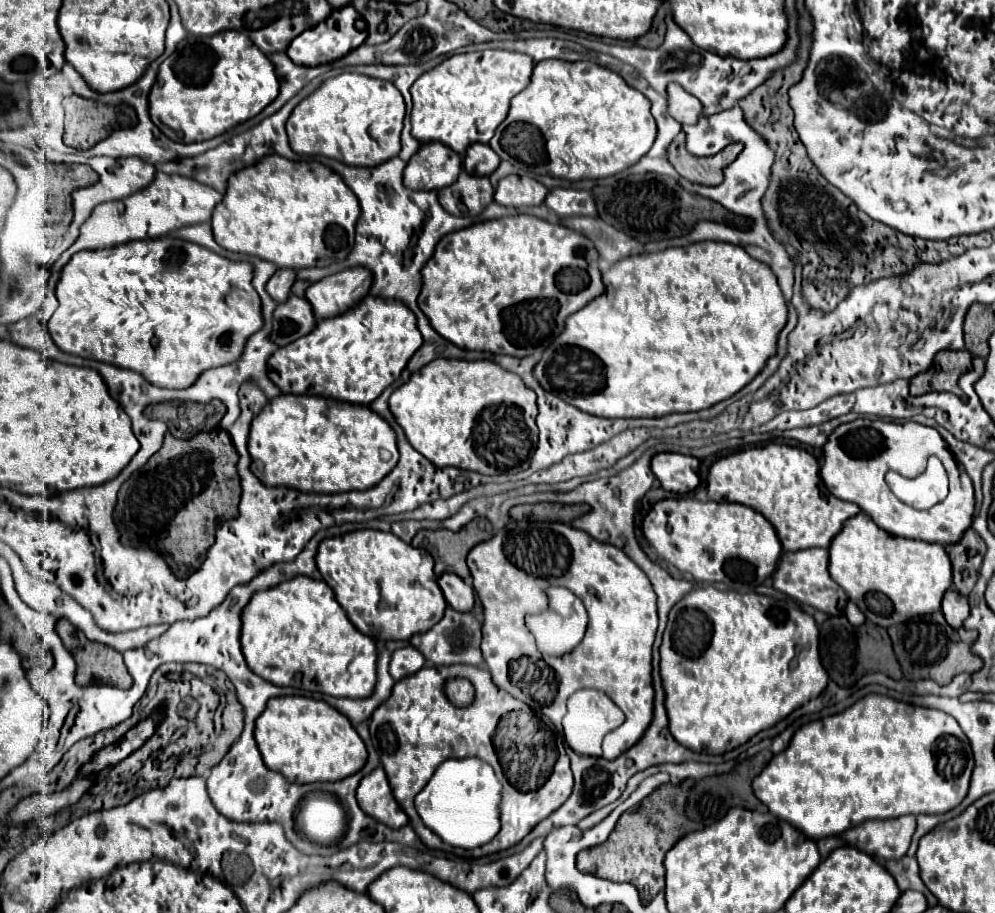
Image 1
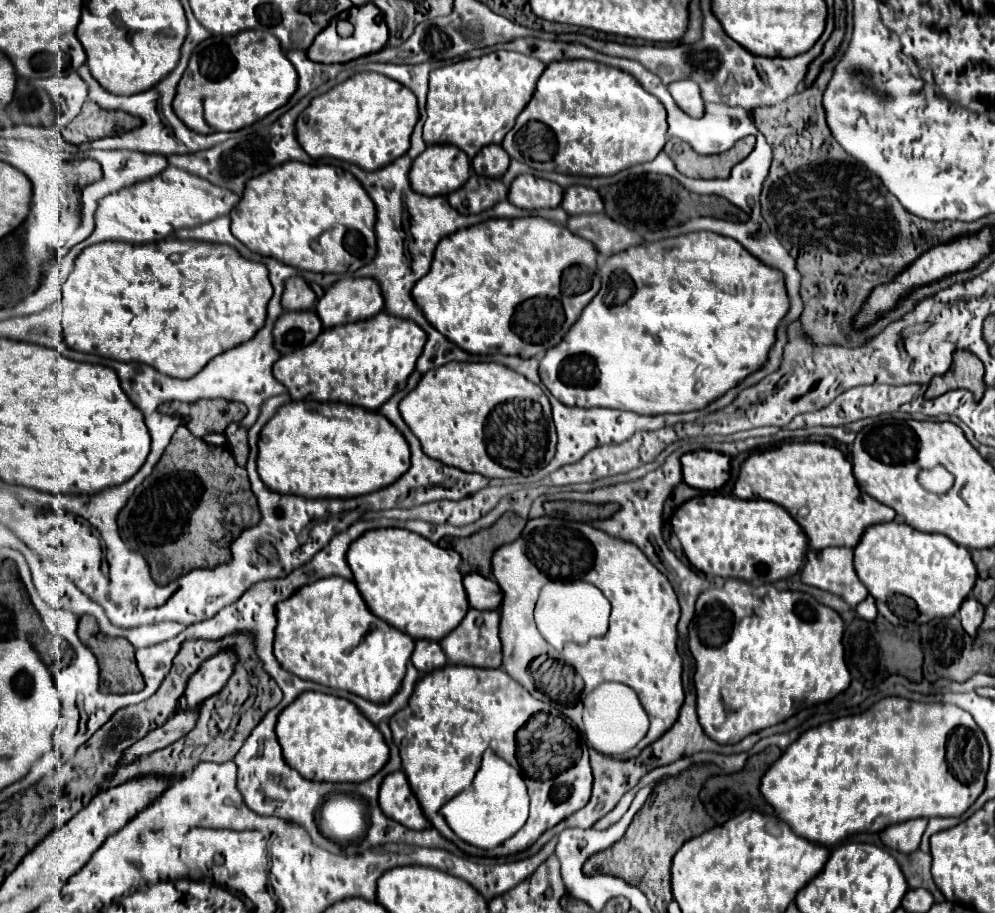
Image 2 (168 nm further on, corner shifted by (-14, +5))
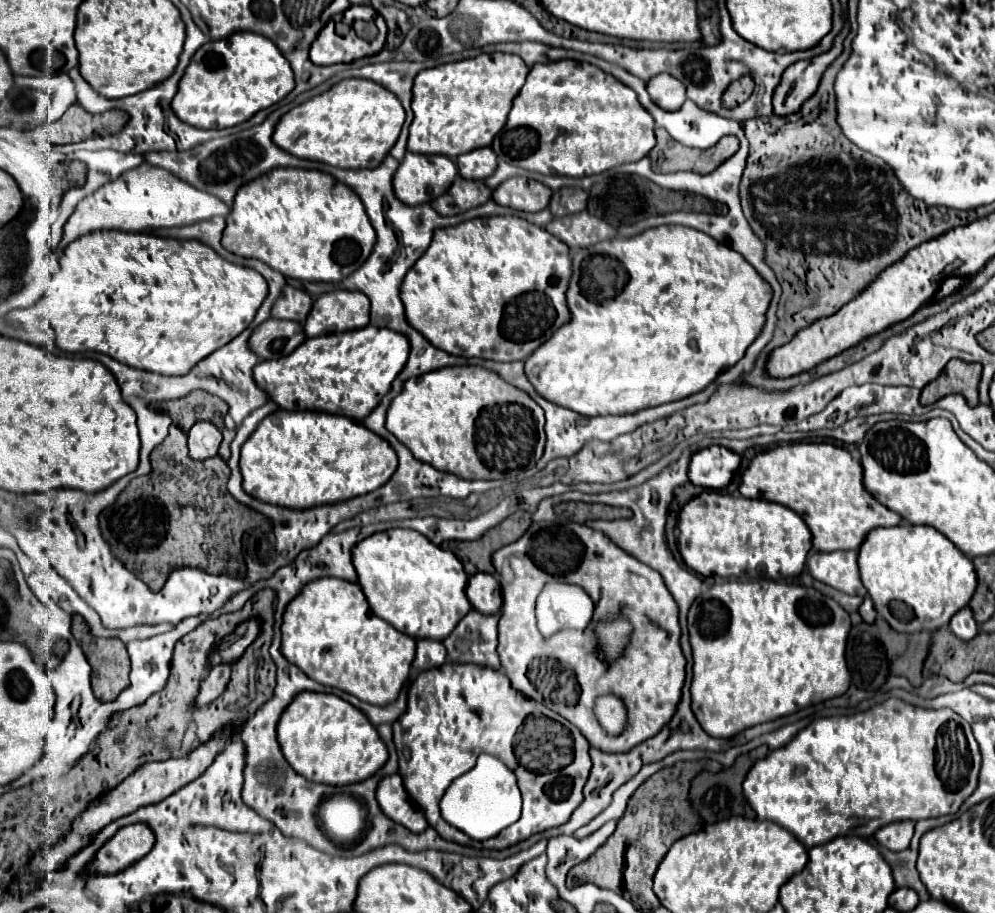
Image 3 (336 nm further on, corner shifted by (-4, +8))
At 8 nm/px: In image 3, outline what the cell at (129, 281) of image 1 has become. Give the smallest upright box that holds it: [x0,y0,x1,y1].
[44,231,268,375]

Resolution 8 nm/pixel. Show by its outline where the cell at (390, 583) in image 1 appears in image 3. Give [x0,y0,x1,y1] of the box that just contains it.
[354,529,472,641]

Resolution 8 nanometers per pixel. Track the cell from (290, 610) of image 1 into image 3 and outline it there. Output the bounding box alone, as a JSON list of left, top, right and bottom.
[282,577,416,705]

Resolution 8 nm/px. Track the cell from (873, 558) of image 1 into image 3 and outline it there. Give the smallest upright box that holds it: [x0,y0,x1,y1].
[858,523,976,633]

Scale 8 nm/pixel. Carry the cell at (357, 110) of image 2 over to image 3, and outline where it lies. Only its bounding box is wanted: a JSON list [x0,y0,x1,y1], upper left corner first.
[272,79,406,169]

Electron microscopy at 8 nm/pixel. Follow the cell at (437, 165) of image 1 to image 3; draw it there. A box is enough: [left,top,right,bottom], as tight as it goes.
[394,153,458,205]

